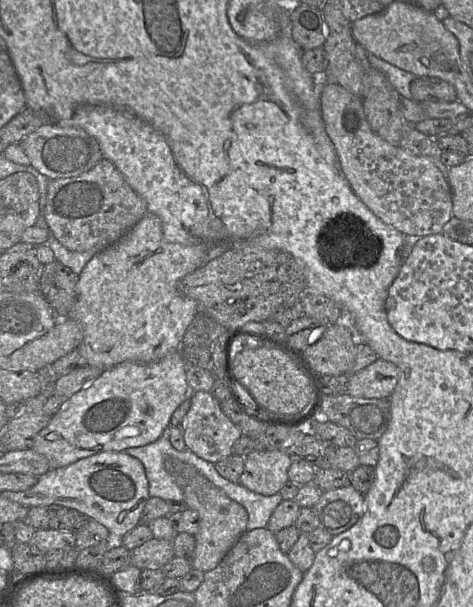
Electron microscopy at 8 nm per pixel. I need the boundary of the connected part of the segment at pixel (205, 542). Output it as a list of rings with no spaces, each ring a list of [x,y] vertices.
[[[171,457],[164,461],[164,468],[182,490],[187,509],[195,510],[199,514],[199,525],[194,535],[195,549],[190,565],[203,573],[208,572],[221,562],[239,537],[247,532],[248,513],[194,466]]]

